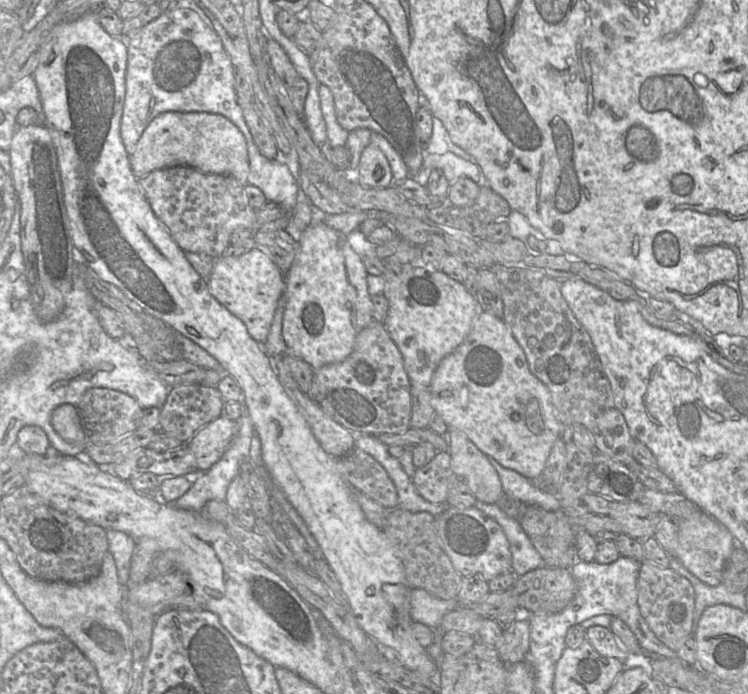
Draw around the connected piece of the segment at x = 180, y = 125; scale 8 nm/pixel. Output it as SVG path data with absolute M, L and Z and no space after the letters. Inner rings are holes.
M164 112L155 117L141 135L135 151L129 156L134 176L140 179L154 170L189 166L208 174L229 175L241 186L248 185L250 171L247 143L241 131L227 118L206 112Z

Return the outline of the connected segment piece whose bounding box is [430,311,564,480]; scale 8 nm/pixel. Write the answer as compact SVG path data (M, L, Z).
M487 311L479 312L474 319L465 343L461 348L458 348L452 354L443 358L439 363L432 376L430 391L432 392L432 406L434 407L436 414L442 417L448 426L452 426L462 431L484 454L494 458L502 466L513 469L530 480L540 477L555 441L561 437L562 425L564 424L560 423L556 417L549 390L530 372L524 350L503 319L500 319Z

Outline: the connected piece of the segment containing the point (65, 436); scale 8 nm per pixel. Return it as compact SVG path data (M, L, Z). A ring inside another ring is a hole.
M65 403L56 407L51 414L51 424L56 433L66 442L88 444L80 415L72 404Z

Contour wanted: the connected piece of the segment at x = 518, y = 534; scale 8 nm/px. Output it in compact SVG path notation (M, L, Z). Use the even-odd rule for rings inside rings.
M477 500L475 507L493 518L503 528L510 544L512 571L518 577L546 566L518 520L509 517L496 503L486 504Z

